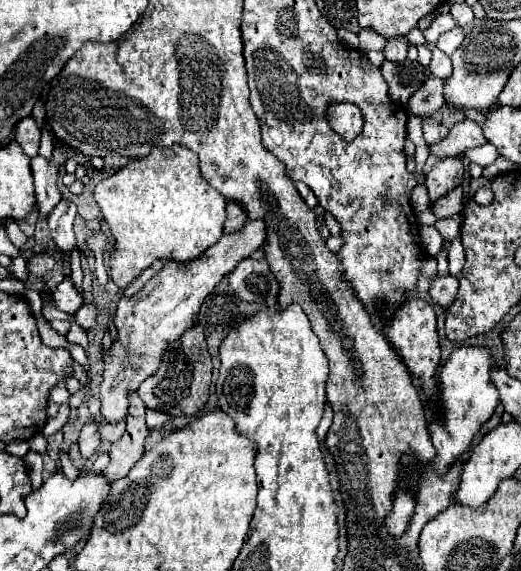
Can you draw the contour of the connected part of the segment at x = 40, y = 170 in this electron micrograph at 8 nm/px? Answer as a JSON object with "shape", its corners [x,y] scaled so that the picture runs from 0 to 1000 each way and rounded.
{"shape":[[[109,256],[102,263],[102,277],[86,280],[83,273],[67,273],[60,280],[60,298],[63,298],[63,312],[67,312],[67,340],[71,340],[71,371],[90,378],[94,368],[102,368],[102,357],[109,357],[117,350],[117,336],[109,329],[109,315],[113,315],[113,298],[117,291],[136,277],[140,270],[121,259]]]}

